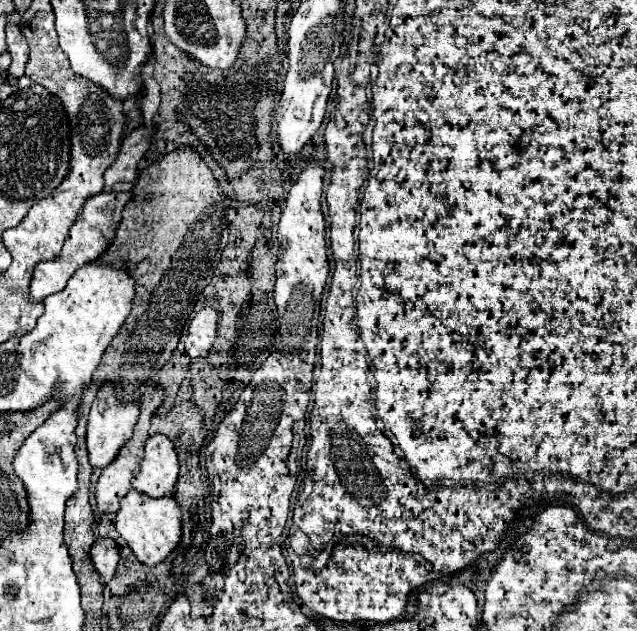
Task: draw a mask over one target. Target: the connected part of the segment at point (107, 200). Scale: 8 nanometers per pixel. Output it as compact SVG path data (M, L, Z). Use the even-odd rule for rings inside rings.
M106 191L106 193L94 195L94 197L90 197L86 201L84 211L80 213L76 225L70 229L70 233L66 237L62 253L54 261L42 261L42 263L36 265L34 277L32 277L32 283L30 283L34 301L42 301L44 297L48 297L52 293L62 291L64 285L68 283L68 279L72 277L72 273L80 265L94 261L96 257L100 257L106 251L106 247L114 241L116 229L118 229L118 225L122 221L122 211L124 211L124 207L126 207L126 203L130 199L132 199L132 193L112 193L112 191Z

